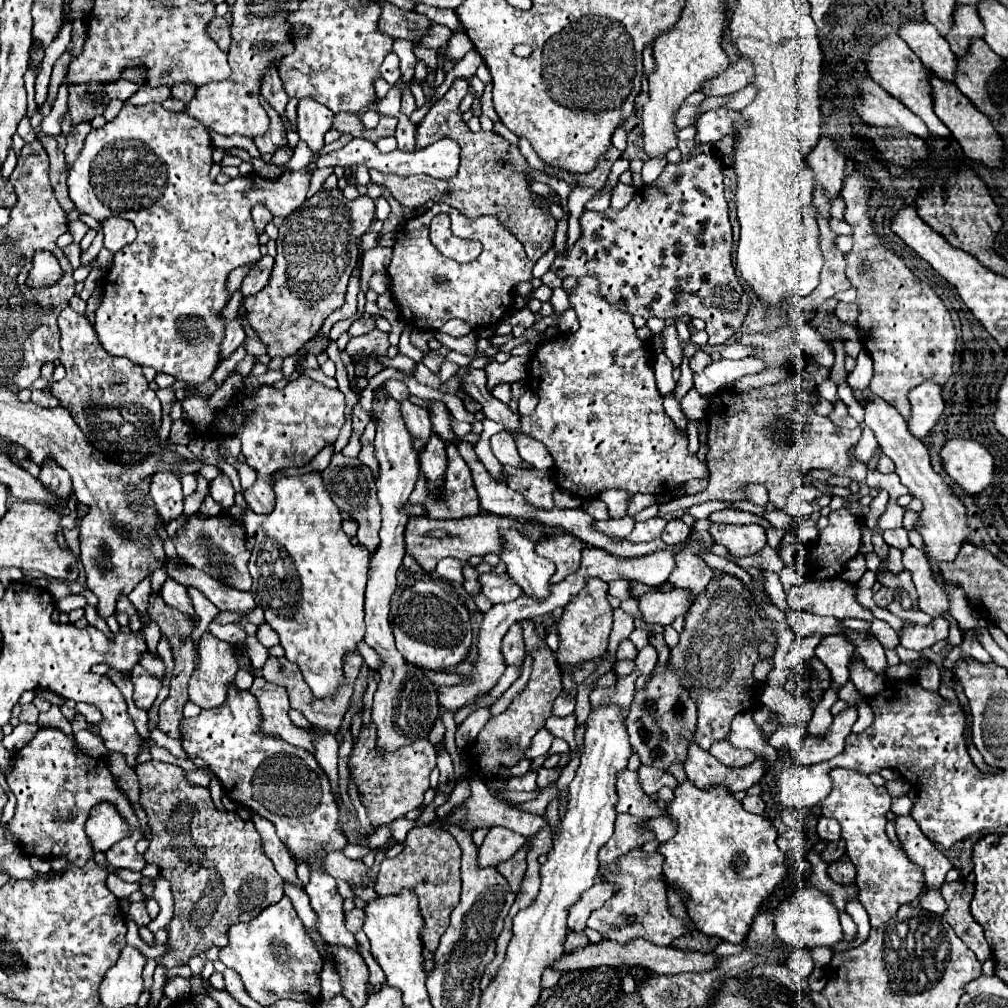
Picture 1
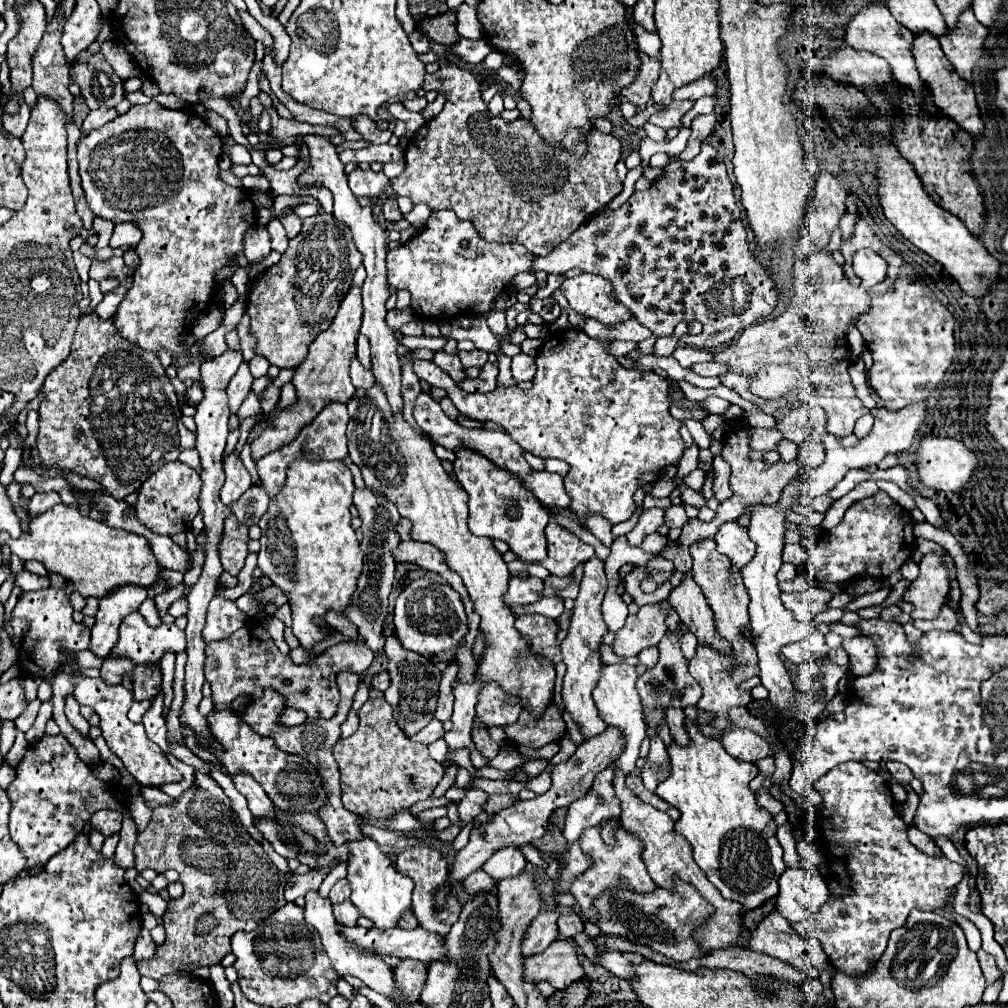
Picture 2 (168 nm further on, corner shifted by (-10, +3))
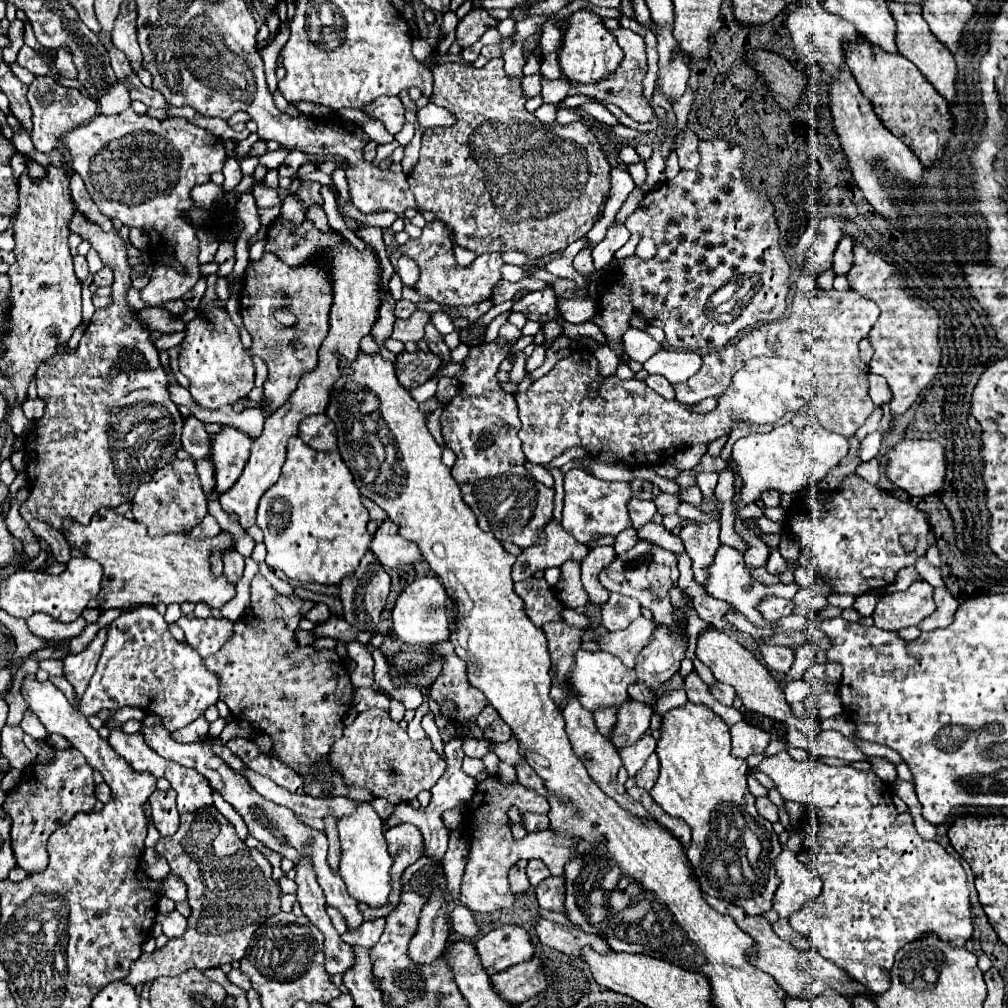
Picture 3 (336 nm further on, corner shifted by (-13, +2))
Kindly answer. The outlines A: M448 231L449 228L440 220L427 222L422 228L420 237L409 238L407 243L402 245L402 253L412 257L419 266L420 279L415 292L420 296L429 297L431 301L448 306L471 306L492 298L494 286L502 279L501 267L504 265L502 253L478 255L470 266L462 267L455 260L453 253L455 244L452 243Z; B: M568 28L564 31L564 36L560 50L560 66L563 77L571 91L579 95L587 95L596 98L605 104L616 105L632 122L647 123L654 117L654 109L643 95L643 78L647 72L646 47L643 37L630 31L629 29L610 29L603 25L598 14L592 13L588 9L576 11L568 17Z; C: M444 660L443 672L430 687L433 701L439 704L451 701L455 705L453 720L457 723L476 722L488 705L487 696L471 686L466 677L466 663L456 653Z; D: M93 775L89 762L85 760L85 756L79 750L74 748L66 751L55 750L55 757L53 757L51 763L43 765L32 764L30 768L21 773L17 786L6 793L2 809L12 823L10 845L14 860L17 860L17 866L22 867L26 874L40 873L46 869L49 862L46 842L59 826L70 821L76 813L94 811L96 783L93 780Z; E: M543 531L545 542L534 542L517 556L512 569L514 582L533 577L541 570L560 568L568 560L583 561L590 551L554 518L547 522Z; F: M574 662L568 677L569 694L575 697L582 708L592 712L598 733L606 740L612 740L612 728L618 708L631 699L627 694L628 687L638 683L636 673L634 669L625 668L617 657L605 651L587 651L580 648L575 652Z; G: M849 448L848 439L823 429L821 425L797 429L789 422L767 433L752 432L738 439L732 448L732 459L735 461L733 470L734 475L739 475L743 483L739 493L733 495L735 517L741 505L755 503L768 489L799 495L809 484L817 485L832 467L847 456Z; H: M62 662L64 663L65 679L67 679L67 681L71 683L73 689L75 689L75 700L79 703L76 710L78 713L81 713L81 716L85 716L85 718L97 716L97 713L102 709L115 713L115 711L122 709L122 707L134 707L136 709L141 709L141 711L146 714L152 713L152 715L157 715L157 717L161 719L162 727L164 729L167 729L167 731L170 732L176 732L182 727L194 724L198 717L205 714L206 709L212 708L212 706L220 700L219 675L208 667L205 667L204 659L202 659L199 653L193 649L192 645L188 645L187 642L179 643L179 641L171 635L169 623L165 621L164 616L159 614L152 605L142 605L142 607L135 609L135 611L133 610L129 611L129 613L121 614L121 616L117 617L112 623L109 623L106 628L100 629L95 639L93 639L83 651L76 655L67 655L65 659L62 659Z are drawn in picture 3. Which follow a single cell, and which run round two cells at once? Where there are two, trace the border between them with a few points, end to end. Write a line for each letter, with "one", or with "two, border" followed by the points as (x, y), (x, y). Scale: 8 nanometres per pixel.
A: one
B: two, border (609, 32), (623, 54), (616, 68), (605, 78), (592, 83), (567, 80)
C: one
D: one
E: one
F: two, border (618, 707), (610, 705), (594, 708), (591, 711)
G: one
H: two, border (106, 628), (105, 640), (97, 657), (96, 667), (78, 701)

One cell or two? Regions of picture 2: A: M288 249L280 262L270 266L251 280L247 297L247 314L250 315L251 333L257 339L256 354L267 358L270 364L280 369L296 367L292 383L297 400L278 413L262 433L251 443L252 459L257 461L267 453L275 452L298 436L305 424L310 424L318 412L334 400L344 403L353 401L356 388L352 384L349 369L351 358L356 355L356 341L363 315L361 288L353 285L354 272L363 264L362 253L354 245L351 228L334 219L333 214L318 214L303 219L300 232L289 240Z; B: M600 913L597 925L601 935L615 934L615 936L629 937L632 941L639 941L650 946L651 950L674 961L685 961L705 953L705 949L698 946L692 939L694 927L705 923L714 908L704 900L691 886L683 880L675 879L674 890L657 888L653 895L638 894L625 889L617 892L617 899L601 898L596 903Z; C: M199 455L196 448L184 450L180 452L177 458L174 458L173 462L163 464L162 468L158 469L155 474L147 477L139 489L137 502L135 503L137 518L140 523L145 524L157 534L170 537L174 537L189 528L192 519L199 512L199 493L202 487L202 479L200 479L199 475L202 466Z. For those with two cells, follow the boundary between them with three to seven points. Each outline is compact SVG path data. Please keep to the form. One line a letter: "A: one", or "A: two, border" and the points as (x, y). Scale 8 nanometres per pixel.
A: two, border (352, 284), (339, 303), (339, 307), (328, 326), (308, 346), (305, 358), (296, 367)
B: one
C: two, border (175, 458), (186, 463), (198, 473)

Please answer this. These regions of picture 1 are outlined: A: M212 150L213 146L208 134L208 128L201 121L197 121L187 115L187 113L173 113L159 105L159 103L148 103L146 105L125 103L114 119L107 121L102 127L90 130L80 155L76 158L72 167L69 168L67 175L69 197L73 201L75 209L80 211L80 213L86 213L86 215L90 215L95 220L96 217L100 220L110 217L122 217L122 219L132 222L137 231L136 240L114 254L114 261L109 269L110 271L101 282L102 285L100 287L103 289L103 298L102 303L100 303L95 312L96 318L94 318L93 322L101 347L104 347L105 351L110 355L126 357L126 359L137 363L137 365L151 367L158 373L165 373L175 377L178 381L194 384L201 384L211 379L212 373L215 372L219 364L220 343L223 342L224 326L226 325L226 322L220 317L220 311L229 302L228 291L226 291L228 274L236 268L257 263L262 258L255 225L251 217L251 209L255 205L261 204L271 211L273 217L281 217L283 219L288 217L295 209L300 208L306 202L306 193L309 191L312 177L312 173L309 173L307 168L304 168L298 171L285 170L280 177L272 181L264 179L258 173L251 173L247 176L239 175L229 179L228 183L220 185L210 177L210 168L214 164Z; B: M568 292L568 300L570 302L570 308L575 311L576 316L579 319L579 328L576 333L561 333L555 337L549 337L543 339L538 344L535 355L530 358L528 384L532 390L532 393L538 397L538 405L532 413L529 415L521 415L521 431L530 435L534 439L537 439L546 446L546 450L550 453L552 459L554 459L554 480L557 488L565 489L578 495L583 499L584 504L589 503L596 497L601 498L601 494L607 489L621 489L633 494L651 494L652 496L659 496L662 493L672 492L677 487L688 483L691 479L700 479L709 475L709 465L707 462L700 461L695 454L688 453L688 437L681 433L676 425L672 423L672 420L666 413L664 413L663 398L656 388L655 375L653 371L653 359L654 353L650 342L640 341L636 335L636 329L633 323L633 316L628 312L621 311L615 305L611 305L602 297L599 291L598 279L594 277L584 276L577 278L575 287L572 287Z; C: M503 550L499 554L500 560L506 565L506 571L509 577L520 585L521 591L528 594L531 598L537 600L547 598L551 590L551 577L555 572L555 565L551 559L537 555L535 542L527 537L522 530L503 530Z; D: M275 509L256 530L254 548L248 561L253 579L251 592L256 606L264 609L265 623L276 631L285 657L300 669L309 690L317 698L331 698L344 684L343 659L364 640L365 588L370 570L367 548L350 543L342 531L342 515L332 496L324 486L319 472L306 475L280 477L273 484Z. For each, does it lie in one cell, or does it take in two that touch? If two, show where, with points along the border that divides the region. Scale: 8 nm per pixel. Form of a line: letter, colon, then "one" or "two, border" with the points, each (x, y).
A: one
B: one
C: one
D: one

